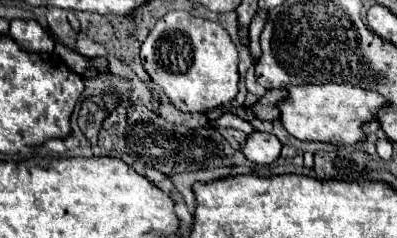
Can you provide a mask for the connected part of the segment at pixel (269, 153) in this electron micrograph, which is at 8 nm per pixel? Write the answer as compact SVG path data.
M252 132L242 148L244 156L256 164L272 164L280 156L280 150L280 140L268 132Z

